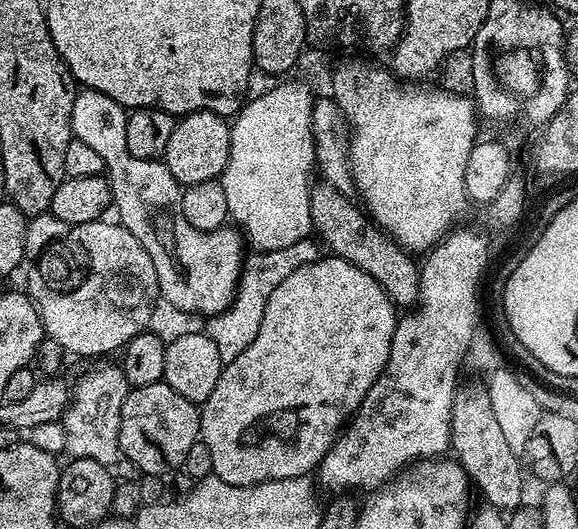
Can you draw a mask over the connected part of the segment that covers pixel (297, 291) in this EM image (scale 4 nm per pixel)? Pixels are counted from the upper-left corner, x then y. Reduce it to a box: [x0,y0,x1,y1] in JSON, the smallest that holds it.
[199,256,397,486]

